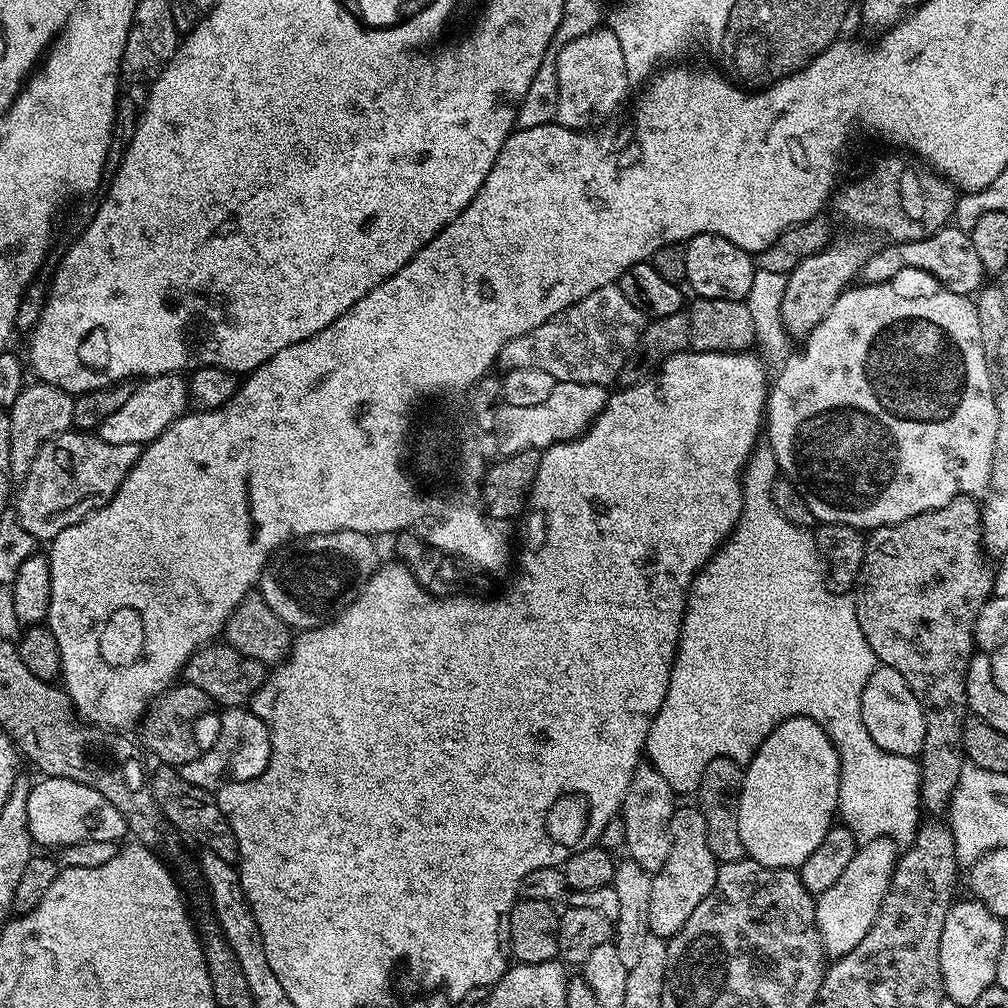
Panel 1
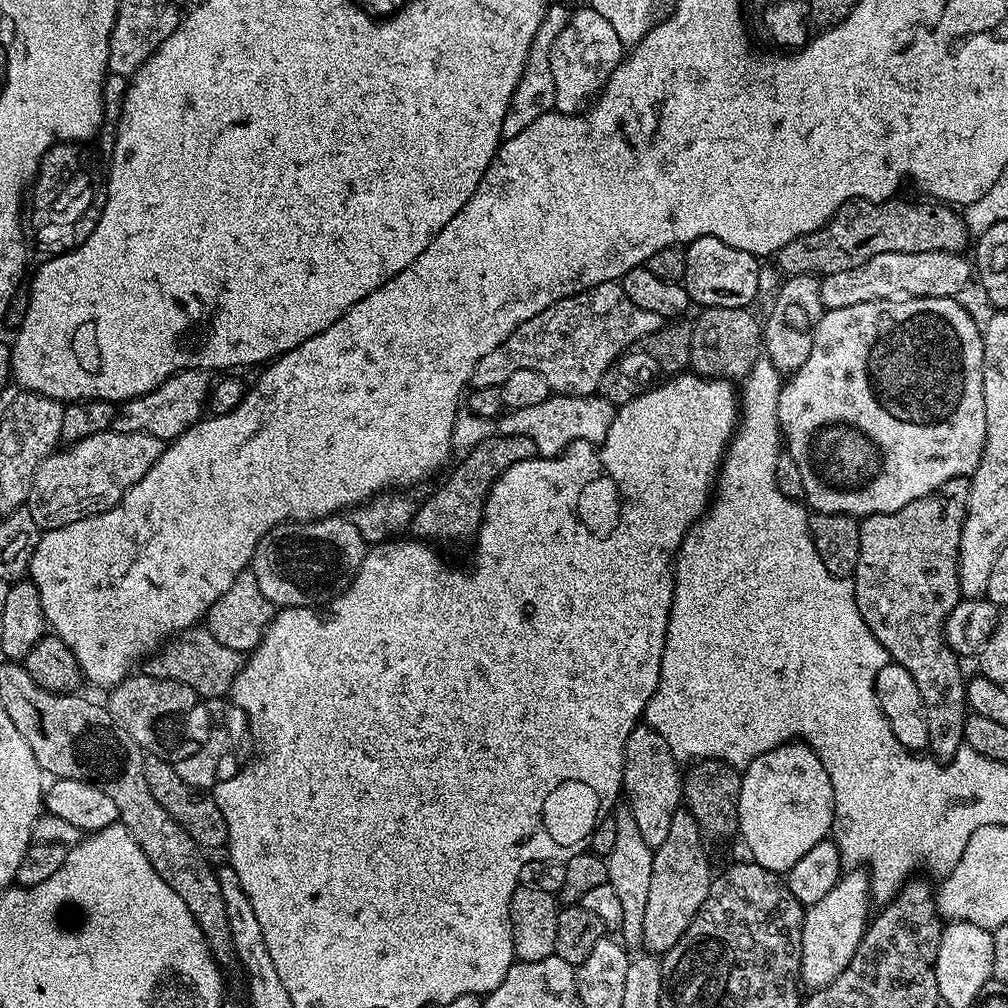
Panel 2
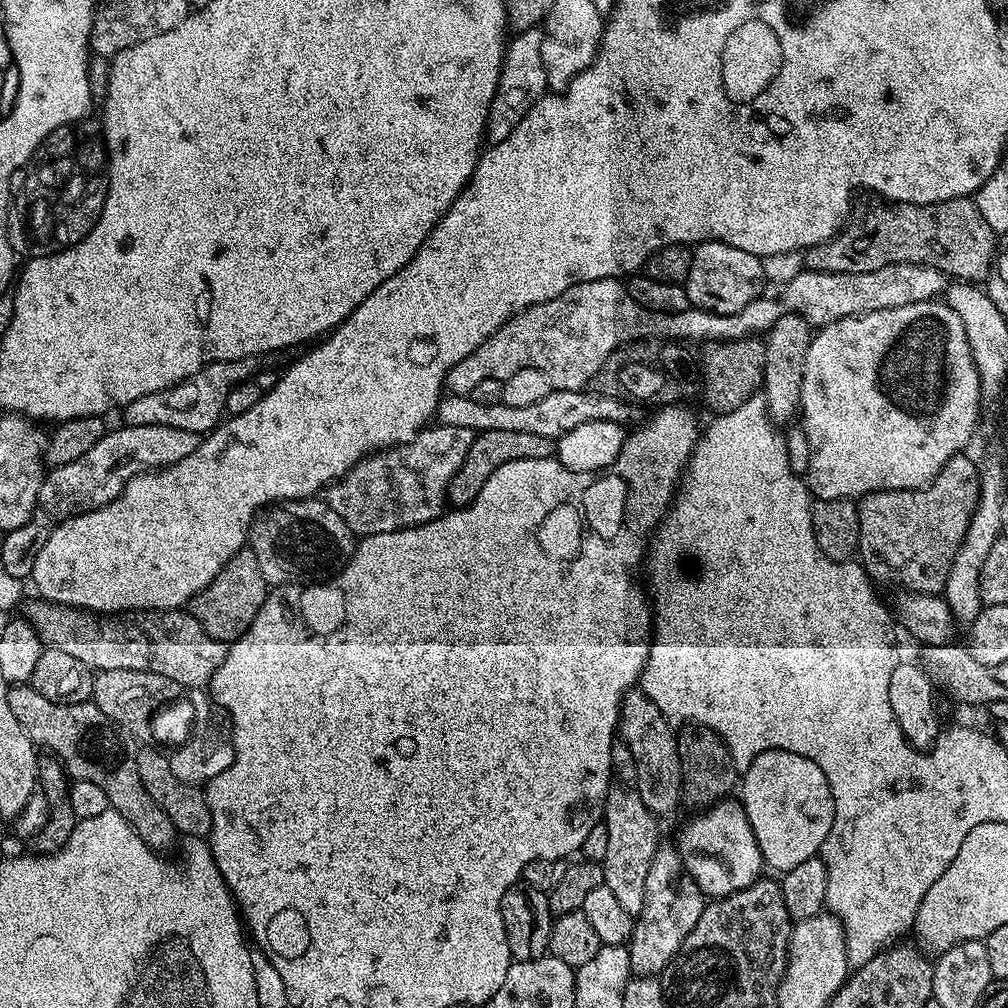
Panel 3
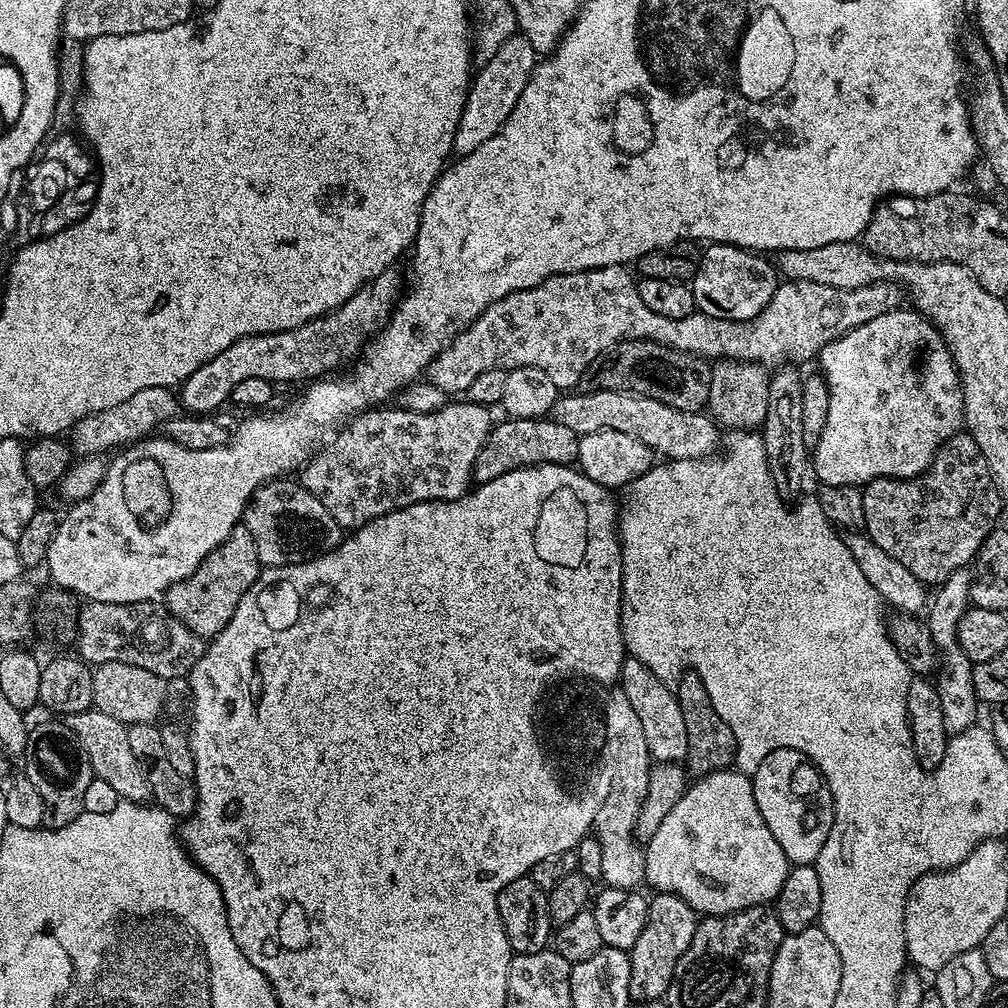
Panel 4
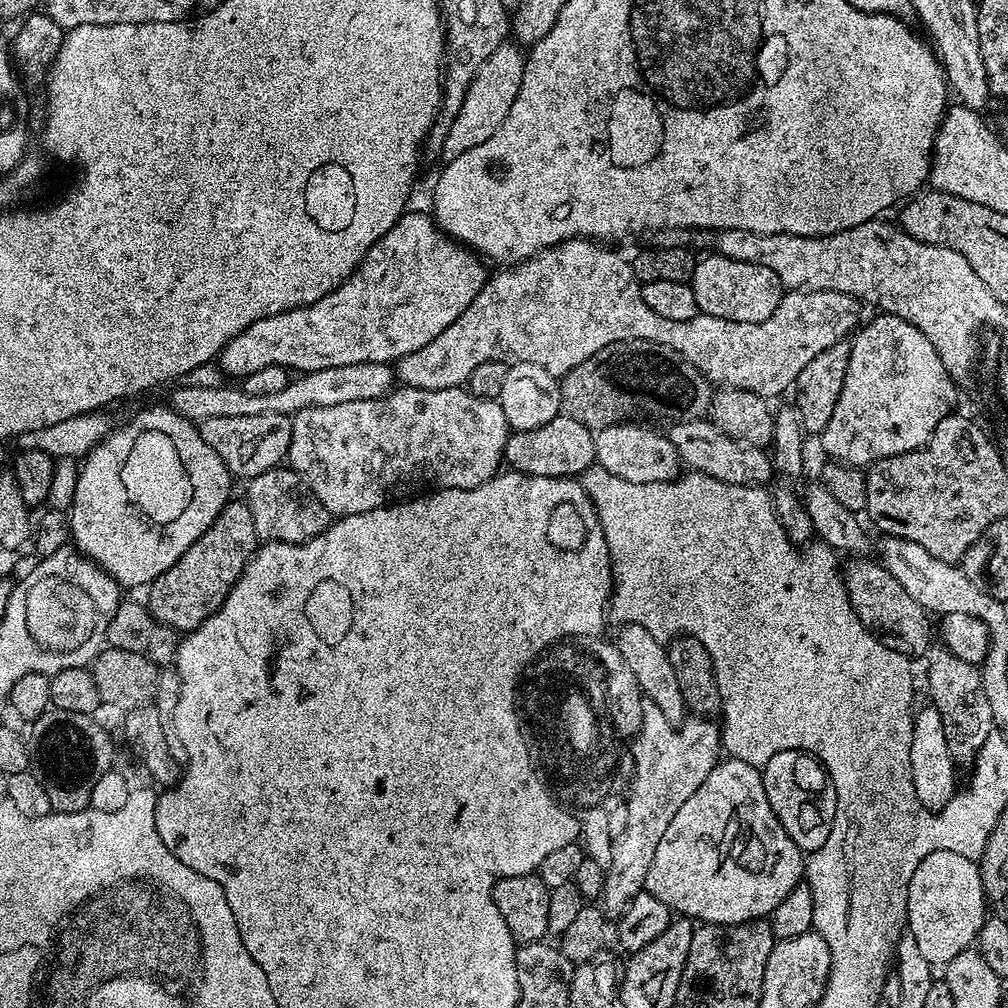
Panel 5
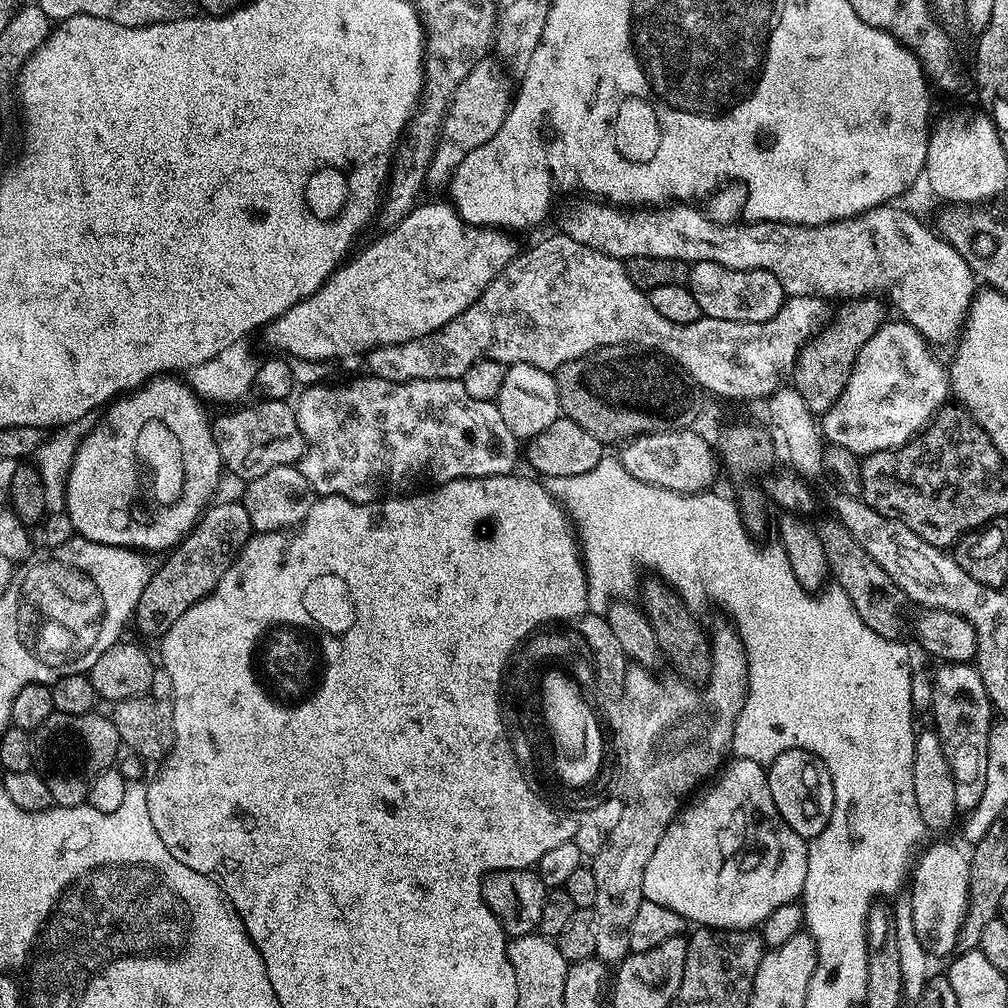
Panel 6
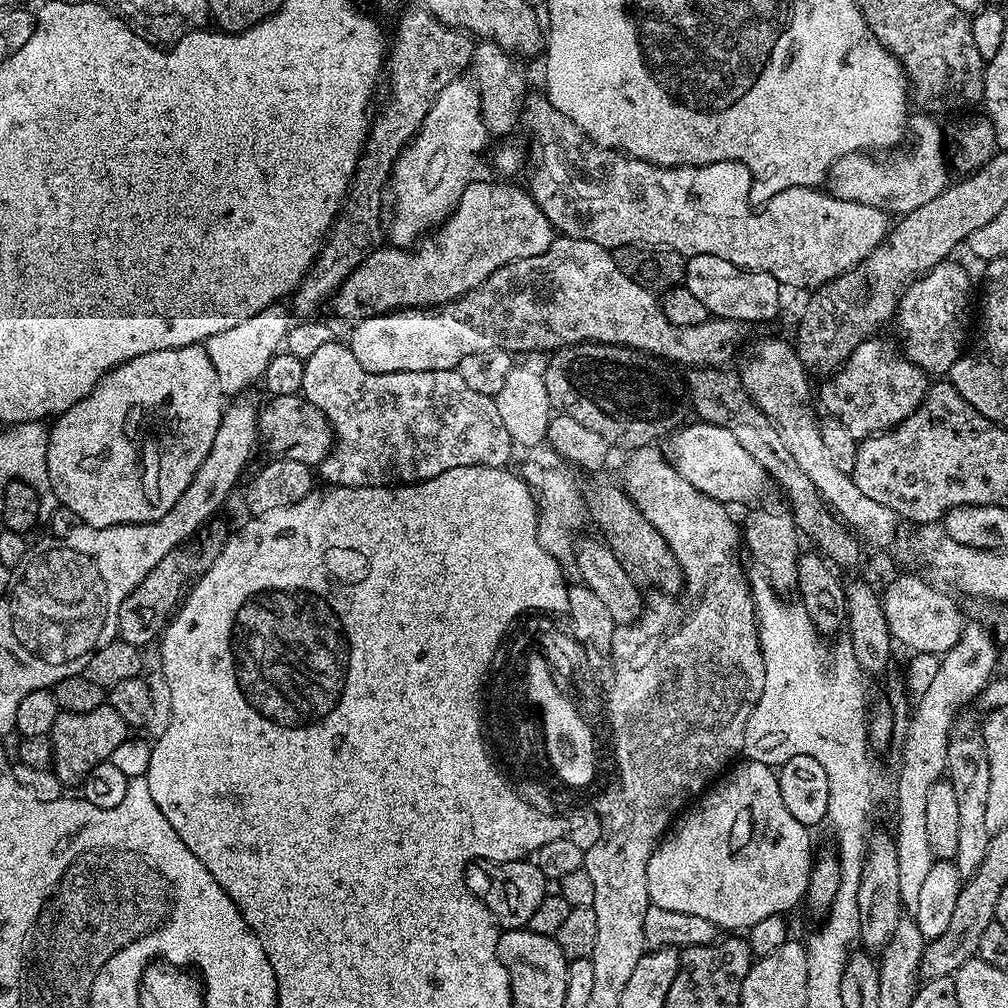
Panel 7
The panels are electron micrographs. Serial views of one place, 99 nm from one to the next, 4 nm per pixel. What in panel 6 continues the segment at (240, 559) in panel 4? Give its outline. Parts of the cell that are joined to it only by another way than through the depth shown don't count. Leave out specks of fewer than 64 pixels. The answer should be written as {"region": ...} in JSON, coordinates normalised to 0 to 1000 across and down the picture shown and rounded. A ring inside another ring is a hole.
{"region":[[[234,495],[213,500],[199,511],[194,523],[166,549],[167,557],[152,566],[145,585],[141,585],[141,593],[137,593],[133,608],[133,623],[135,619],[141,630],[161,633],[167,628],[169,621],[173,621],[173,617],[192,601],[192,597],[209,587],[234,555],[235,548],[251,532],[248,510],[244,510],[242,499]]]}

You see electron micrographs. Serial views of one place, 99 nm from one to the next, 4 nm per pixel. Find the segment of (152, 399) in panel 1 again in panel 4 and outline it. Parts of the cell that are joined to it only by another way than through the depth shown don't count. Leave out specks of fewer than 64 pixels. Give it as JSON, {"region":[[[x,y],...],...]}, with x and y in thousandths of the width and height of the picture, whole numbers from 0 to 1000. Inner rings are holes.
{"region":[[[384,268],[375,272],[368,282],[355,287],[343,300],[339,300],[339,304],[316,317],[305,317],[290,327],[236,335],[236,339],[224,343],[220,351],[196,363],[196,367],[192,367],[192,371],[183,377],[177,389],[180,402],[190,411],[210,411],[213,405],[229,394],[232,383],[236,383],[236,379],[241,379],[243,375],[309,379],[336,366],[333,365],[336,361],[344,362],[352,358],[360,350],[366,336],[385,320],[398,293],[399,282],[397,286],[397,278],[391,271]]]}

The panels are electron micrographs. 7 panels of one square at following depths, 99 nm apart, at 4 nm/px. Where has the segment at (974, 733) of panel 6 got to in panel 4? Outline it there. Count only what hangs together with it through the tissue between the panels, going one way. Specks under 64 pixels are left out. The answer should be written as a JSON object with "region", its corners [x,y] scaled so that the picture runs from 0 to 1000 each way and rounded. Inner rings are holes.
{"region":[[[960,563],[946,565],[942,569],[942,573],[938,573],[928,584],[929,592],[927,590],[924,592],[923,602],[919,607],[919,618],[923,625],[923,633],[927,633],[927,641],[931,648],[931,659],[935,664],[928,668],[927,678],[931,685],[931,692],[935,692],[935,712],[938,716],[938,724],[942,728],[956,726],[969,717],[968,701],[970,701],[970,695],[966,685],[966,673],[964,672],[966,660],[964,656],[958,653],[950,633],[950,617],[954,617],[954,609],[962,601],[963,580],[964,569]]]}

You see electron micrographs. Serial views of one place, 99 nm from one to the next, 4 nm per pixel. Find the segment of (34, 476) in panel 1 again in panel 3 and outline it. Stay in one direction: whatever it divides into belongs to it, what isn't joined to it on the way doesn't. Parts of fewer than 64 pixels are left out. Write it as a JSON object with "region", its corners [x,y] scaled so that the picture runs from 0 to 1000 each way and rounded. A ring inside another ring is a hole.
{"region":[[[146,421],[145,423],[118,423],[112,427],[104,428],[103,433],[81,450],[73,458],[65,458],[65,462],[58,462],[51,465],[45,471],[42,482],[40,483],[39,507],[51,512],[53,517],[59,518],[67,516],[70,512],[80,512],[86,508],[97,506],[105,502],[110,496],[116,496],[119,487],[124,480],[135,472],[140,471],[144,466],[158,466],[168,464],[171,460],[181,458],[192,446],[196,446],[200,436],[199,430],[189,429],[188,427],[179,427],[173,423],[161,423],[160,421]]]}

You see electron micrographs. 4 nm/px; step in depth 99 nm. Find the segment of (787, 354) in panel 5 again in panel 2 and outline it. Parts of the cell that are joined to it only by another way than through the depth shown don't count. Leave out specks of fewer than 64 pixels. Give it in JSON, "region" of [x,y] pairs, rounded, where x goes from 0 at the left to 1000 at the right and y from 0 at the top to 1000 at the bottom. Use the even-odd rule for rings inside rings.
{"region":[[[919,248],[911,252],[895,252],[894,250],[884,250],[883,252],[867,252],[867,256],[863,256],[863,260],[855,260],[855,264],[847,264],[847,268],[831,268],[827,272],[816,275],[813,278],[813,295],[817,301],[818,307],[834,306],[835,304],[851,304],[851,300],[867,300],[890,298],[890,297],[905,297],[907,295],[942,295],[946,296],[953,293],[952,290],[959,284],[962,274],[965,275],[966,262],[959,253],[951,250],[936,250],[935,248]],[[606,278],[550,300],[538,312],[530,312],[498,339],[474,363],[470,363],[468,385],[497,385],[514,367],[534,367],[549,390],[561,393],[585,393],[598,382],[604,363],[629,339],[660,324],[659,314],[629,304],[621,296],[618,281]]]}

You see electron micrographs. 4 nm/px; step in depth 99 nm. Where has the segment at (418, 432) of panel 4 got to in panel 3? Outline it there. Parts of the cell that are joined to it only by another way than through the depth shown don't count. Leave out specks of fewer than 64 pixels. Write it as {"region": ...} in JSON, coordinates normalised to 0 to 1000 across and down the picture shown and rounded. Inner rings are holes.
{"region":[[[433,421],[418,425],[413,436],[400,442],[390,442],[362,451],[343,471],[325,481],[323,495],[327,506],[331,506],[331,510],[343,518],[343,522],[347,522],[349,531],[354,534],[383,530],[387,526],[407,524],[411,520],[433,516],[441,507],[446,474],[454,470],[454,462],[458,462],[458,454],[462,454],[469,436],[470,431],[458,423]]]}

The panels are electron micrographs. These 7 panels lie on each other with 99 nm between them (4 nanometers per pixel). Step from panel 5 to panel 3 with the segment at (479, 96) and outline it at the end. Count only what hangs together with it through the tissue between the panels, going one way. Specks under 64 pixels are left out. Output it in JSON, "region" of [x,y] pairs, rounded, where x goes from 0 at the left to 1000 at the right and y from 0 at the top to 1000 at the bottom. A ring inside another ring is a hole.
{"region":[[[535,27],[527,28],[521,32],[511,33],[503,41],[500,51],[500,62],[496,64],[496,80],[484,110],[482,124],[482,139],[485,144],[498,141],[518,121],[518,117],[531,105],[537,95],[545,90],[542,69],[538,62],[539,31]]]}

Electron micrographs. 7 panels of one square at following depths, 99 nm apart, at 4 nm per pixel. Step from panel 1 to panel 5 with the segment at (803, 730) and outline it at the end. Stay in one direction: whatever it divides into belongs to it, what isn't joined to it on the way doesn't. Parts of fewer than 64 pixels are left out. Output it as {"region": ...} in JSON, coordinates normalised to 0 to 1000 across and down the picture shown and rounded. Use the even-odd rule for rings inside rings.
{"region":[[[776,744],[756,759],[756,769],[760,792],[764,792],[764,800],[780,827],[788,831],[795,845],[805,847],[812,844],[823,827],[829,807],[827,780],[817,765],[817,759],[804,746]]]}

